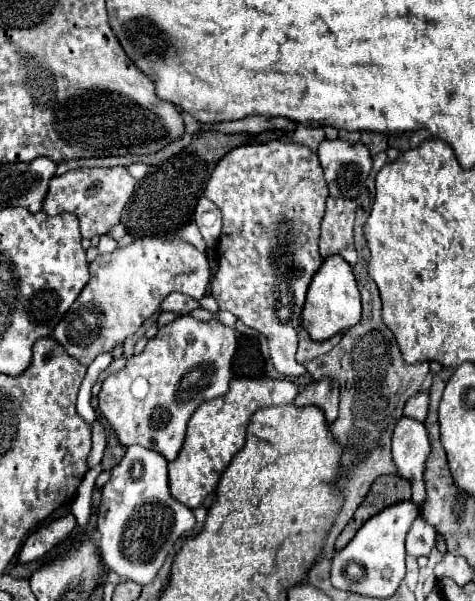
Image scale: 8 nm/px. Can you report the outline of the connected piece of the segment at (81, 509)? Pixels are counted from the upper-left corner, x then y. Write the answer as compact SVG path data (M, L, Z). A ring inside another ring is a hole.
M101 463L93 469L89 469L89 473L85 475L73 503L71 503L71 513L77 519L77 529L83 529L89 523L89 515L91 515L91 491L93 491L93 483L97 479L97 475L103 471Z

